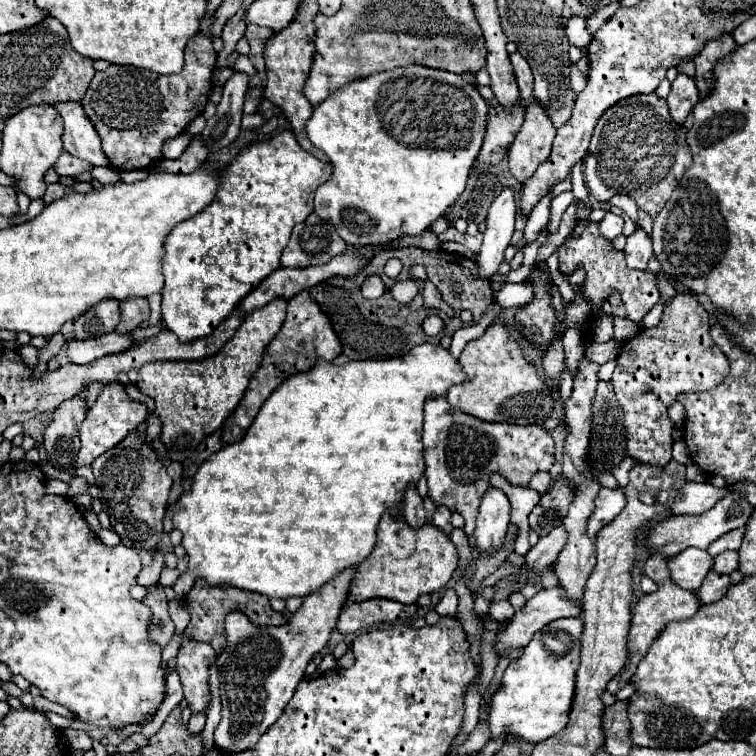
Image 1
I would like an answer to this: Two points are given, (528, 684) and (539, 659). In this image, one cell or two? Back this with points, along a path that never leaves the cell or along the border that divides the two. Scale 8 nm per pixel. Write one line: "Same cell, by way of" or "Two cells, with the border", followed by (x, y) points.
Same cell, by way of (540, 672)

